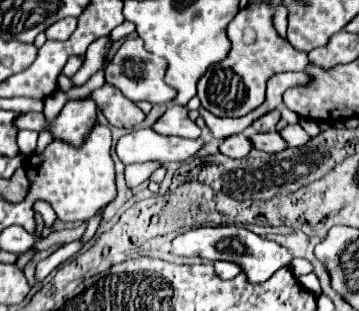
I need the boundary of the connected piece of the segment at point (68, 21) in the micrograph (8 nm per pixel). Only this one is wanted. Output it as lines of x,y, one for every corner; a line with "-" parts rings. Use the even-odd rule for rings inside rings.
64,17
60,21
56,21
54,25
50,25
44,33
48,39
58,39
58,41
66,41
72,31
76,29
76,19
74,17

